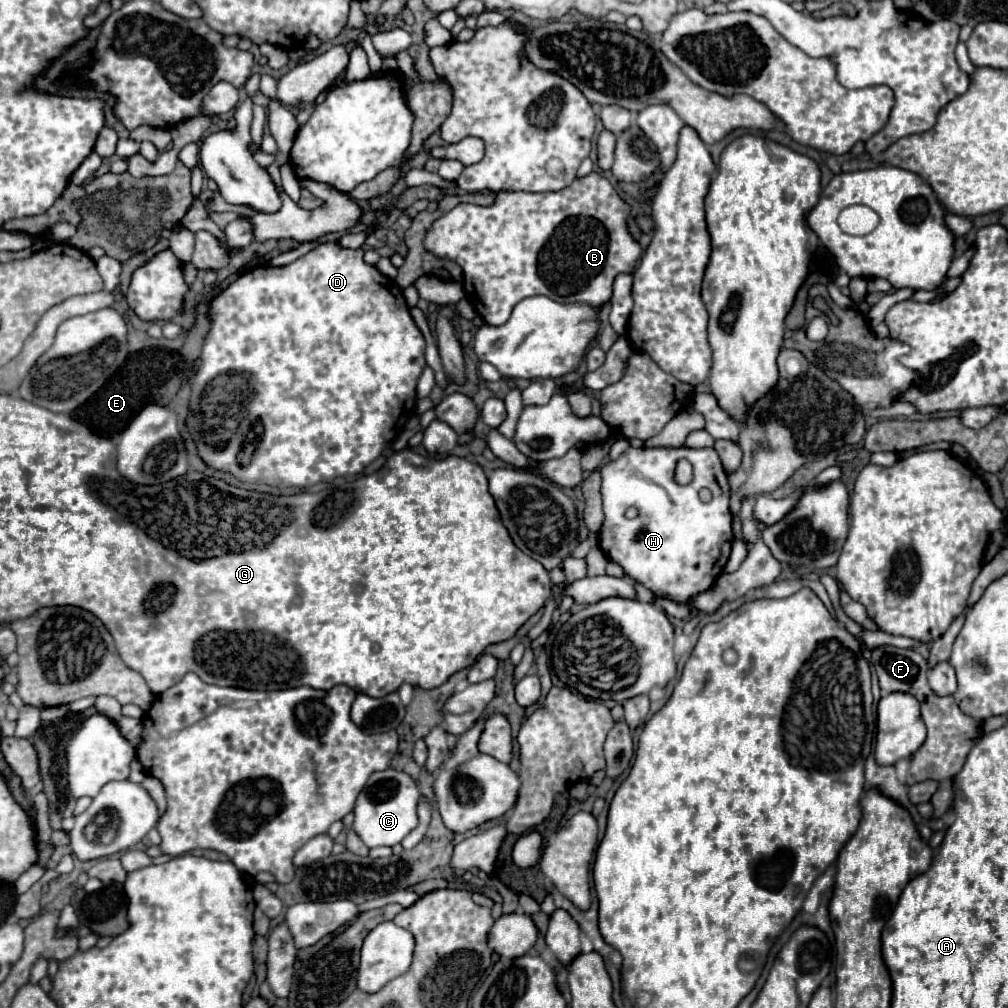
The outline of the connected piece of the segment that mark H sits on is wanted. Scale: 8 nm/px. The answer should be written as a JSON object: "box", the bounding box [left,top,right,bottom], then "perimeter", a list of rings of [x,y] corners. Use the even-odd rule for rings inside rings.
{"box":[599,447,733,603],"perimeter":[[[629,447],[617,461],[605,463],[599,471],[603,477],[601,495],[605,511],[605,521],[599,531],[599,547],[603,549],[603,553],[611,561],[619,563],[631,579],[645,585],[659,597],[671,597],[675,603],[689,603],[699,593],[709,591],[727,565],[731,553],[731,539],[727,537],[733,537],[733,515],[729,511],[729,483],[727,473],[719,463],[719,455],[713,449]],[[679,459],[687,459],[693,465],[693,481],[685,487],[673,481],[675,463]],[[703,487],[707,487],[713,493],[711,503],[701,503],[699,491]],[[631,505],[639,509],[637,519],[625,517],[625,511]]]}

